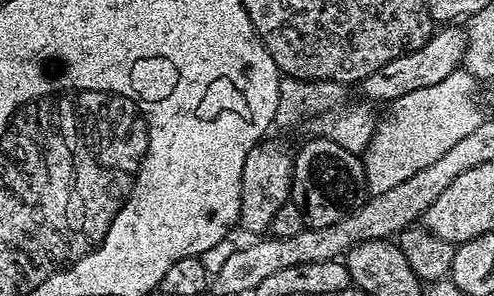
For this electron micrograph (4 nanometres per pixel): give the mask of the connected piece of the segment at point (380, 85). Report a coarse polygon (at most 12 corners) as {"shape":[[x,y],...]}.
{"shape":[[446,25],[360,84],[367,100],[428,89],[462,67],[466,32]]}

